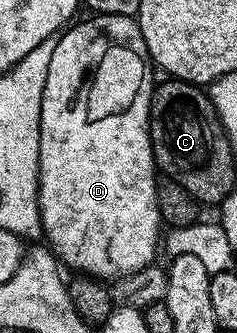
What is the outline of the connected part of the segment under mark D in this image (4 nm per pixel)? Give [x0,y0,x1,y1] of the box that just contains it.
[39,17,161,280]

